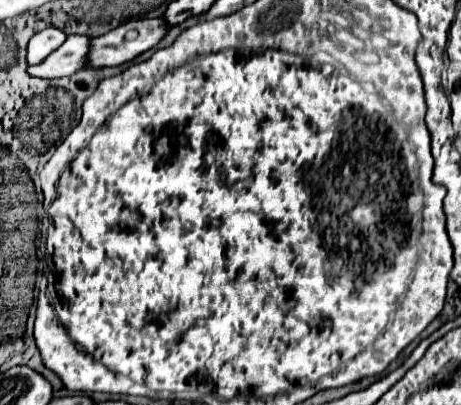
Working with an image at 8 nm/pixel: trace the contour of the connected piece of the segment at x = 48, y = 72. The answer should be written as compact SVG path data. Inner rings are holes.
M70 35L62 47L58 47L44 63L32 65L26 69L30 77L40 79L56 79L68 77L76 71L84 69L84 51L88 51L88 37L86 35Z

